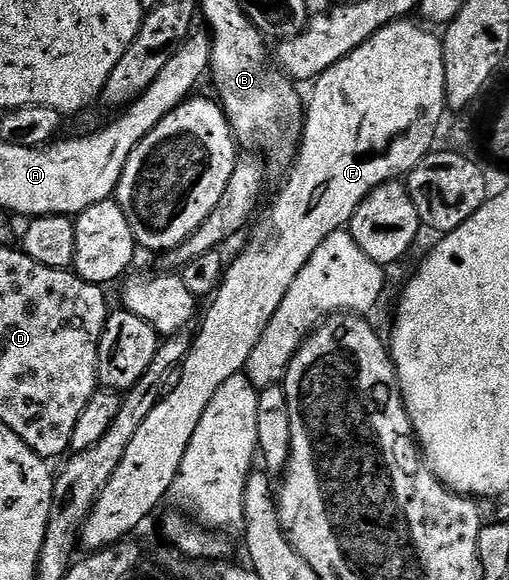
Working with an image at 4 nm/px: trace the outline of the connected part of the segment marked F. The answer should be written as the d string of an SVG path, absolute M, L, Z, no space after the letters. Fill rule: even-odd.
M405 18L395 20L392 24L386 25L382 30L378 30L378 34L374 34L366 42L362 42L362 46L358 46L358 50L354 50L346 58L342 58L334 66L330 66L330 70L323 72L321 76L317 76L314 83L311 85L312 97L307 97L306 100L306 115L304 117L304 136L301 138L300 151L296 156L296 161L292 164L290 171L287 173L288 181L284 184L284 189L276 196L276 201L268 208L268 213L264 216L264 221L256 228L256 233L252 236L252 241L244 248L244 253L237 258L236 261L227 265L224 273L224 278L220 283L219 288L211 297L212 305L208 308L208 313L199 321L200 329L195 329L192 345L190 350L184 356L183 361L178 369L180 377L176 384L171 385L161 395L158 406L154 406L154 410L150 410L148 417L142 421L142 426L138 426L134 438L130 438L130 446L126 446L126 454L122 454L122 462L118 462L118 470L114 470L114 474L110 478L110 482L106 482L106 486L100 492L100 496L94 502L94 506L90 510L90 514L84 519L84 526L80 529L78 537L79 543L88 547L89 553L99 552L105 548L109 548L111 544L119 544L122 540L127 540L133 535L132 531L159 506L163 500L169 499L172 487L174 486L174 478L178 478L178 470L182 466L182 458L186 458L186 450L190 446L190 438L194 438L194 430L198 430L198 422L202 422L202 414L206 414L206 406L210 406L210 401L214 399L214 394L218 394L220 389L229 378L241 375L247 366L247 359L253 353L254 348L258 344L258 340L263 337L263 331L266 330L267 324L274 318L275 311L282 306L282 300L286 296L287 290L294 283L294 278L298 277L299 272L306 266L307 260L321 246L334 231L347 229L352 222L352 215L358 210L358 206L365 198L371 194L378 186L390 184L399 181L401 178L407 177L414 166L418 166L418 162L424 159L429 152L432 151L432 139L434 138L435 128L446 115L446 101L444 99L444 45L441 37L436 36L423 23L415 24L415 19Z

